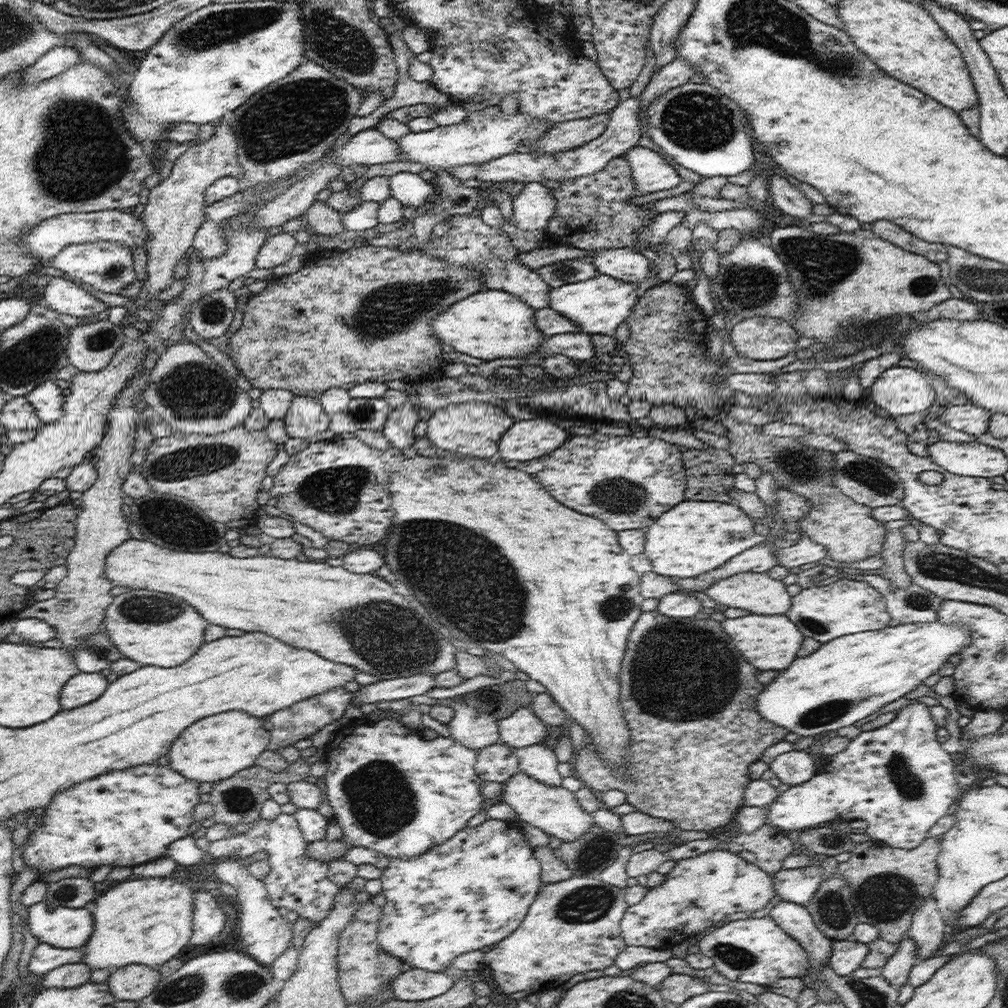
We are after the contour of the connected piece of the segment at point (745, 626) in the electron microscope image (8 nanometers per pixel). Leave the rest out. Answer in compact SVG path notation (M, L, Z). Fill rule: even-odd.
M748 613L738 618L727 618L721 622L724 632L744 654L744 658L760 670L784 670L796 658L796 652L802 646L802 634L797 626L784 614L760 615Z

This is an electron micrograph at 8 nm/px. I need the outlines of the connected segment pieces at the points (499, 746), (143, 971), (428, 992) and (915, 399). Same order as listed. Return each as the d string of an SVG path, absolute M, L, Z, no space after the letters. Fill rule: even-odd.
M495 742L476 755L475 771L482 781L505 783L520 772L518 757L504 742Z
M128 964L117 968L106 984L115 999L137 1002L154 992L161 977L154 967L145 964Z
M406 967L391 982L391 990L398 1000L428 1000L443 995L454 982L446 972L430 972Z
M899 365L882 372L869 392L872 402L893 418L920 413L930 409L935 402L930 376Z

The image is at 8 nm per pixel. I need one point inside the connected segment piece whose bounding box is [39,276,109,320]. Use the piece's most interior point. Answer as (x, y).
(64, 296)

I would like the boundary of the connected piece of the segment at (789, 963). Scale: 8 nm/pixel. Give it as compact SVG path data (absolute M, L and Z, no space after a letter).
M770 916L728 922L699 941L701 954L708 956L713 961L714 968L728 980L772 986L779 978L803 977L809 967L808 953L800 947L796 939L792 939L784 929L778 927Z

